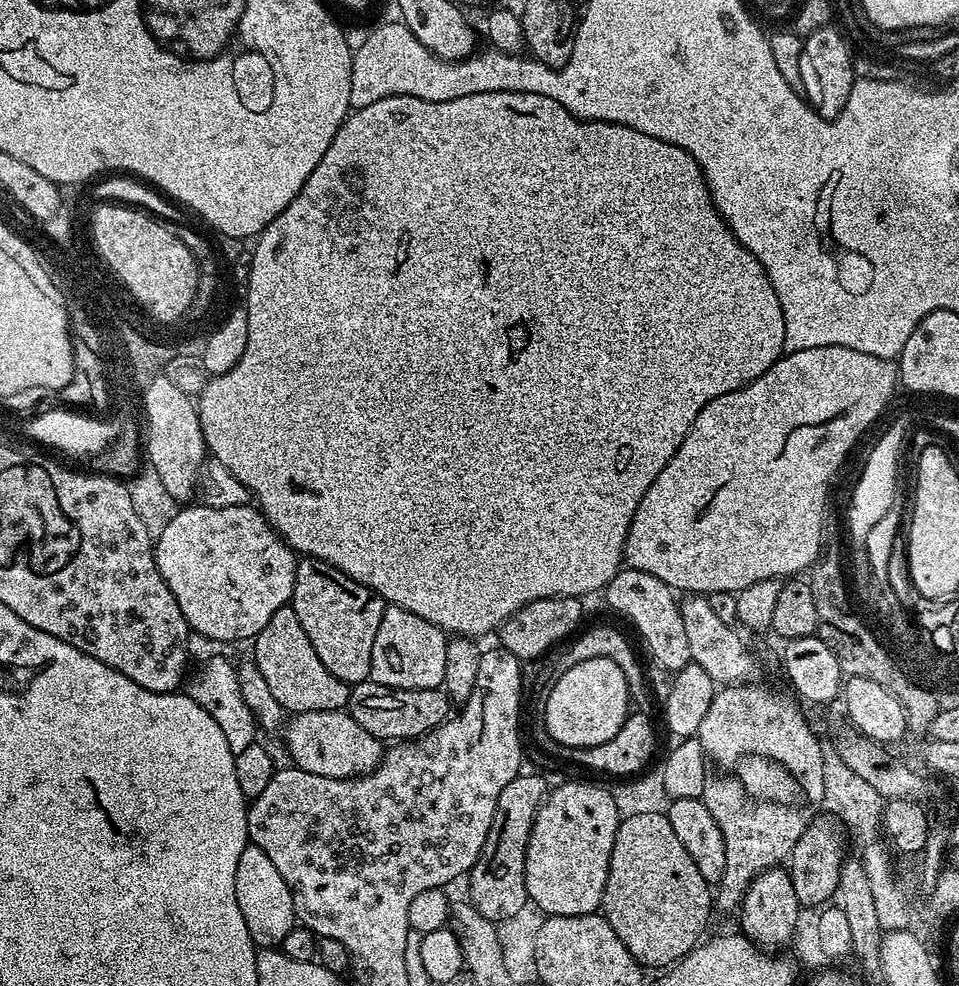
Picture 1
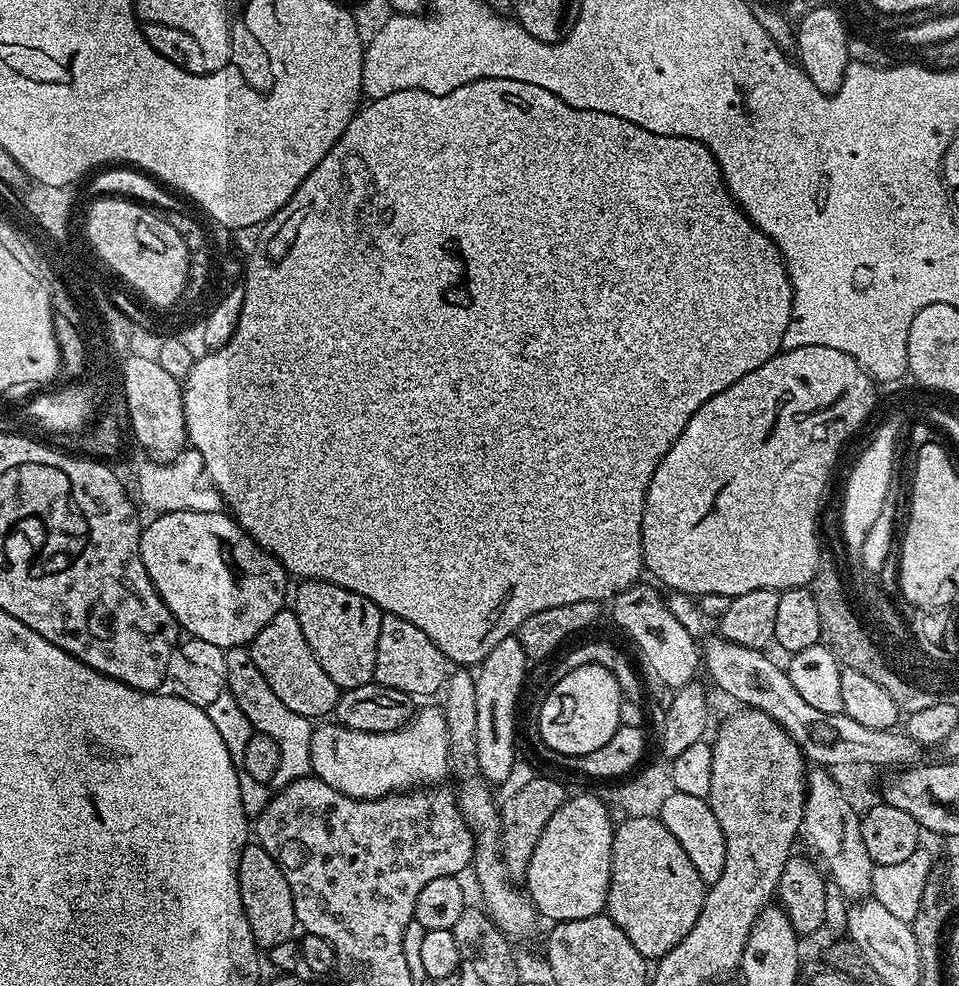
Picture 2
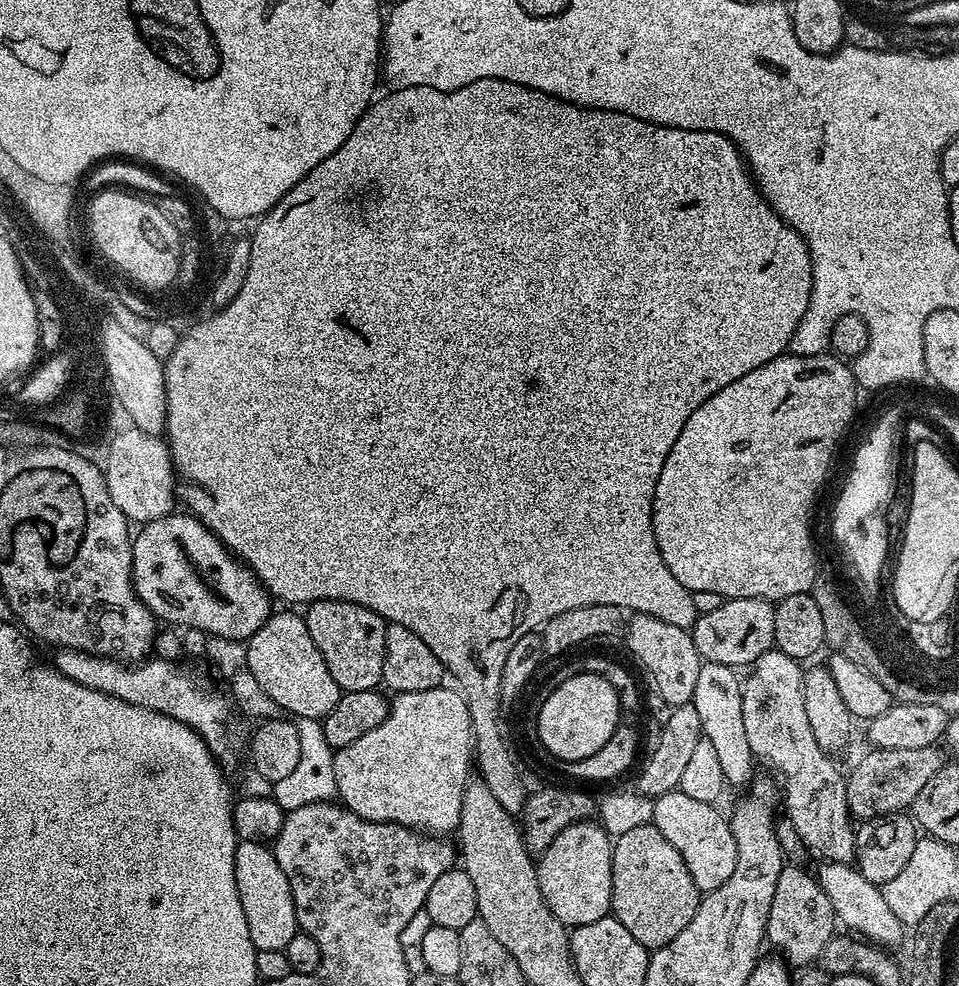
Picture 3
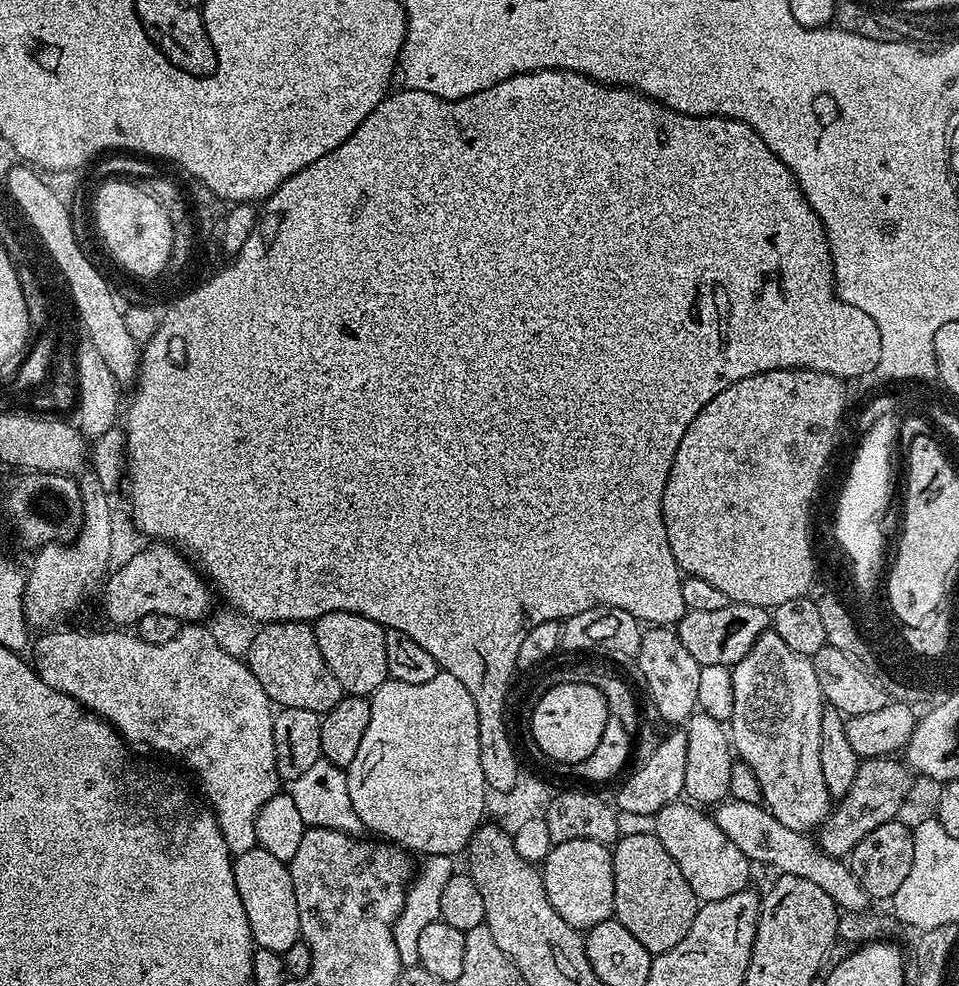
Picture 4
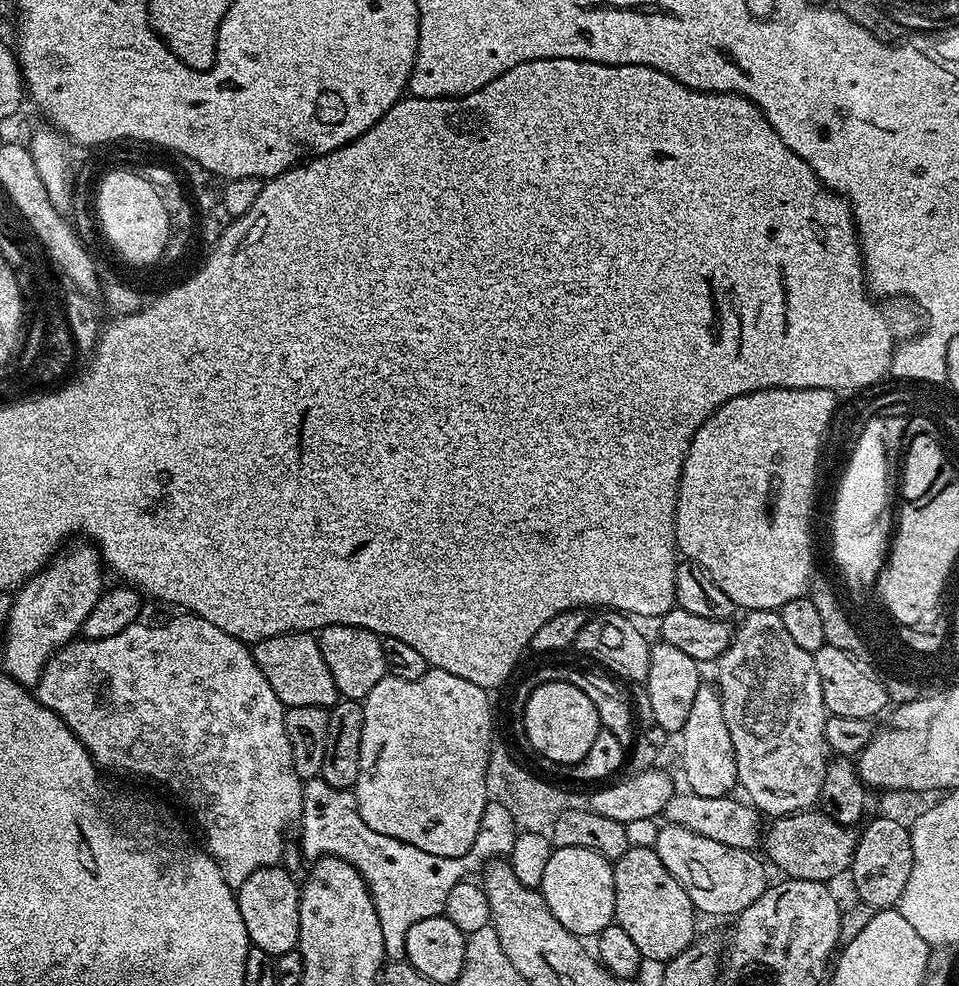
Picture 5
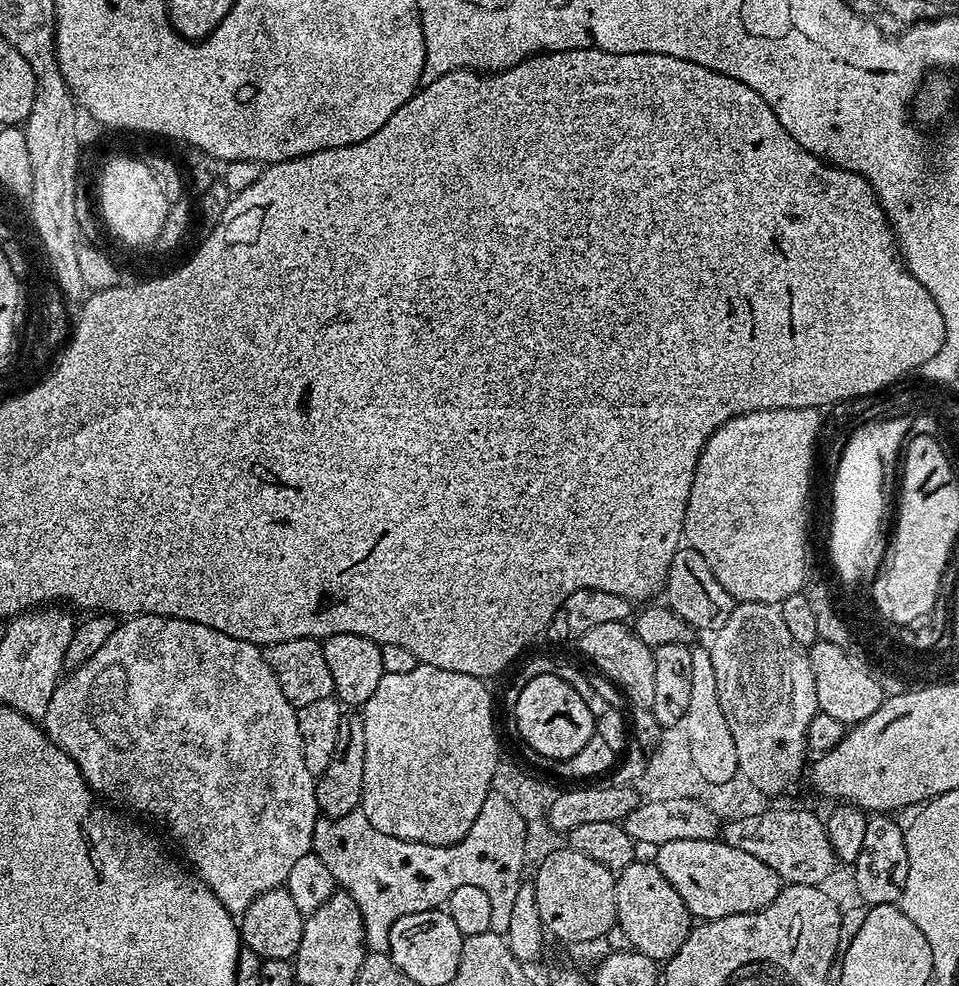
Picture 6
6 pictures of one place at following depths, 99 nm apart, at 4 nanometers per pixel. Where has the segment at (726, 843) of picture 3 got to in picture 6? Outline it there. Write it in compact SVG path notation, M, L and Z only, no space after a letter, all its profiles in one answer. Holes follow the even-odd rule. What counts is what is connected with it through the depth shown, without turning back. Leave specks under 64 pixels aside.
M723 839L702 841L672 841L660 846L655 864L662 874L666 874L666 882L678 890L682 902L686 902L689 912L693 917L701 921L717 920L726 918L730 914L746 914L747 912L757 912L760 908L765 908L774 898L778 898L782 887L782 881L766 862L758 862L754 854L746 854L746 850L734 850L734 846L725 844Z

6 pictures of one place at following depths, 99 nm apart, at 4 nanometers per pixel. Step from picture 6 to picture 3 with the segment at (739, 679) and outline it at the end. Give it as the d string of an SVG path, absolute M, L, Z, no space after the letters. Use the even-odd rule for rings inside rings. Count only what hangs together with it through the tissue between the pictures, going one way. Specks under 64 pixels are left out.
M775 650L762 654L756 663L751 665L752 672L743 681L742 717L746 728L747 741L755 759L765 764L774 777L779 791L782 793L782 812L788 815L794 831L808 848L813 848L825 861L852 864L856 858L856 828L854 817L848 810L846 802L846 776L836 769L831 755L823 752L814 742L814 730L810 730L810 718L806 718L804 705L804 672L801 665L791 660L786 654Z

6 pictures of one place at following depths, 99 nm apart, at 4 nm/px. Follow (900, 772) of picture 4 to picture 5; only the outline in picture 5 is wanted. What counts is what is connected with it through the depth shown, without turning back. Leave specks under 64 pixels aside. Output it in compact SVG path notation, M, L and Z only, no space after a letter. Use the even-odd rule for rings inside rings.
M805 810L775 817L763 833L762 848L768 851L770 864L772 859L773 866L781 868L785 877L832 882L835 876L840 876L843 872L845 875L851 869L856 838L857 833L852 828L834 822L834 818L830 818L825 812Z

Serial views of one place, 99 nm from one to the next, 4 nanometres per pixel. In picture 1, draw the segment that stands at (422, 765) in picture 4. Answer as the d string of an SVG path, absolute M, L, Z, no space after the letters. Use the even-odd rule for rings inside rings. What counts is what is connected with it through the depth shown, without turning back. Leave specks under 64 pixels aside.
M314 710L297 712L283 725L284 744L295 767L326 778L351 780L376 767L381 755L381 741L362 730L346 710Z

